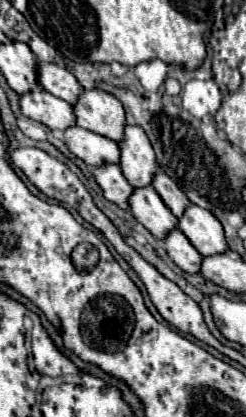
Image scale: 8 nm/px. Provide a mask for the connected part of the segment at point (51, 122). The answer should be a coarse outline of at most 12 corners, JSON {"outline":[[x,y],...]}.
{"outline":[[43,88],[21,96],[21,112],[49,130],[77,124],[73,106]]}

